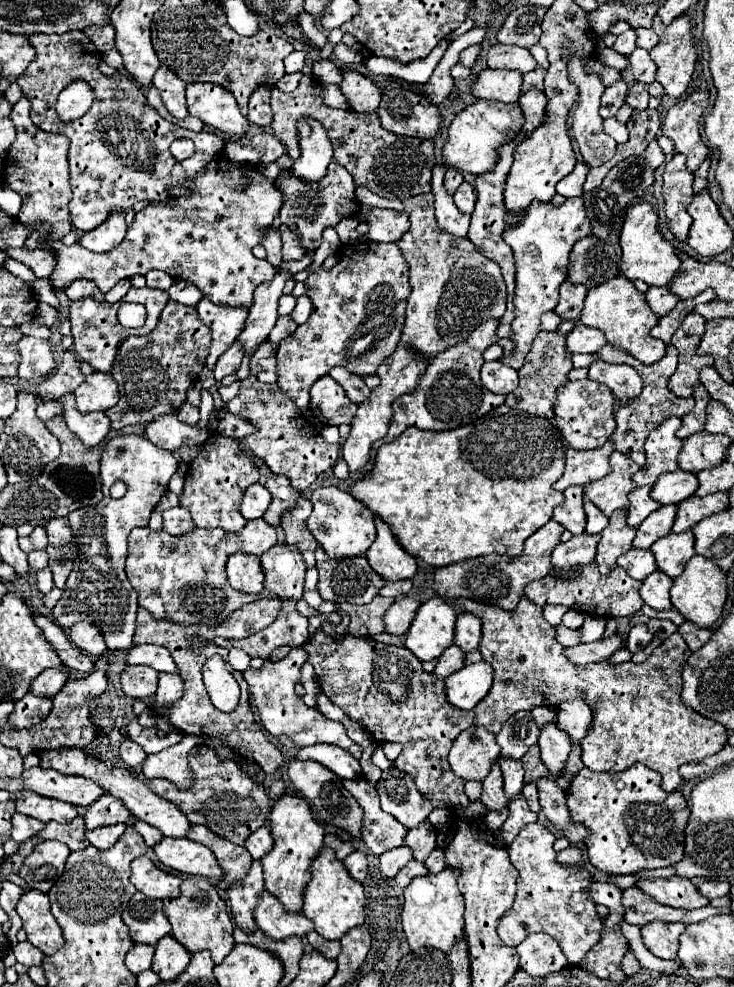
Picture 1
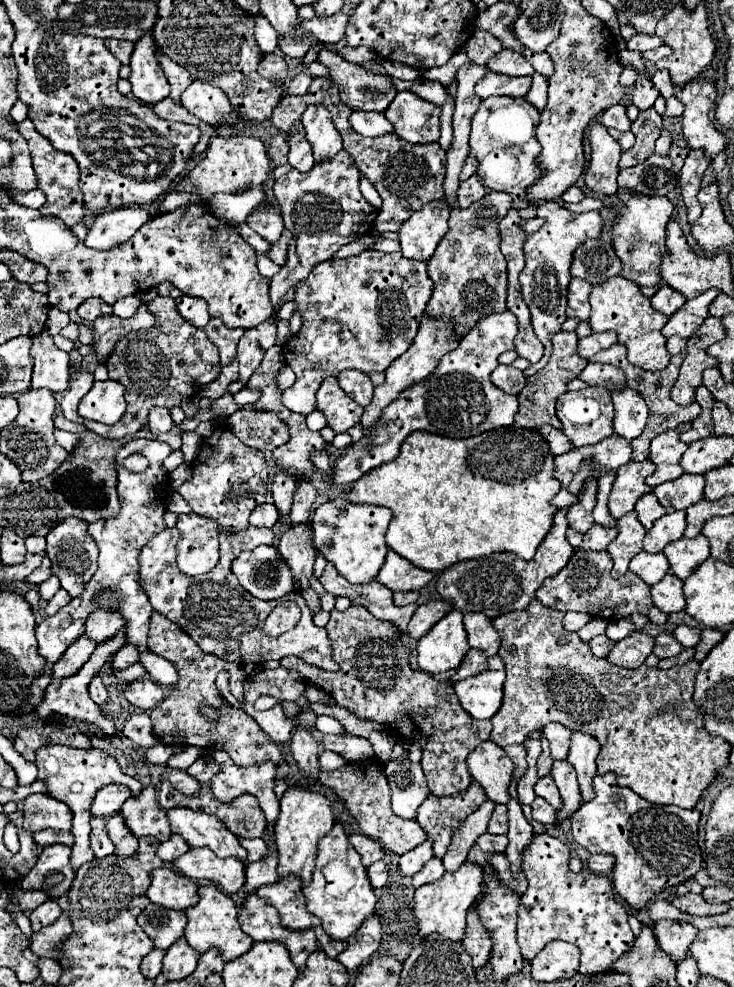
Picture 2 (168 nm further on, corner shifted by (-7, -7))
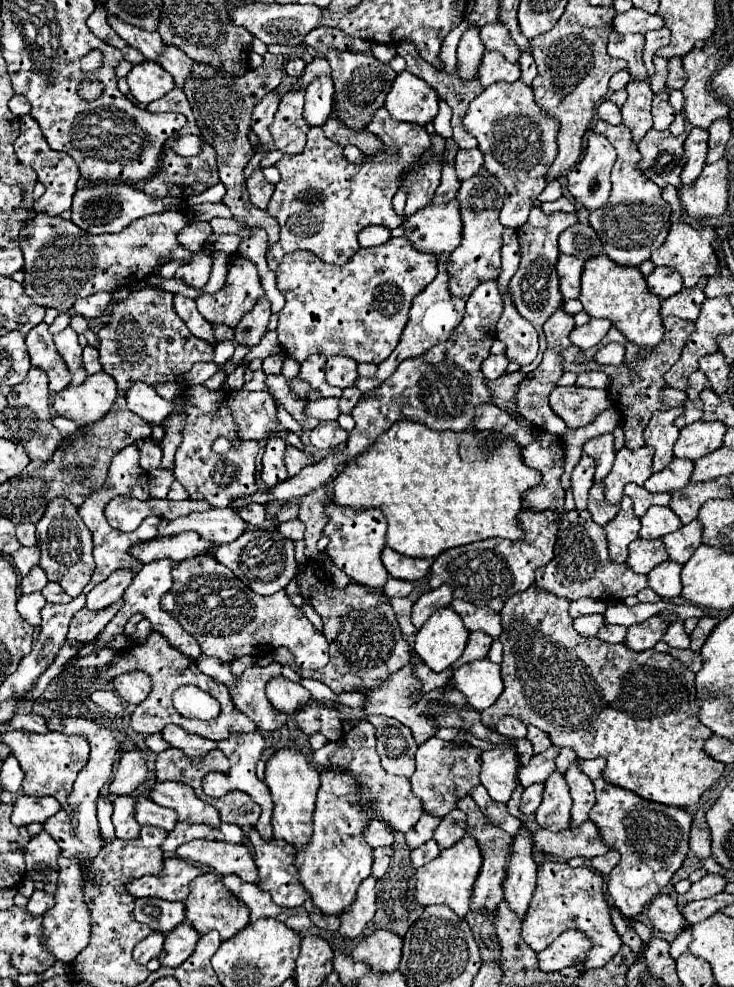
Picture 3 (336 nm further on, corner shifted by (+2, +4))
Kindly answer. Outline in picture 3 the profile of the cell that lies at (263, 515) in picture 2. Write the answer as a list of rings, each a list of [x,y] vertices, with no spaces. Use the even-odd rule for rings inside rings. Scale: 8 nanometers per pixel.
[[[249,503],[249,505],[239,509],[239,515],[249,525],[261,525],[265,521],[265,505],[261,505],[261,503]]]

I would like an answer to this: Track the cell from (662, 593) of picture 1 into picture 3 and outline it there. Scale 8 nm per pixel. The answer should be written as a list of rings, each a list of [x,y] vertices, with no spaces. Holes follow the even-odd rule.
[[[673,561],[659,563],[647,573],[649,587],[663,599],[673,599],[681,595],[681,565]]]

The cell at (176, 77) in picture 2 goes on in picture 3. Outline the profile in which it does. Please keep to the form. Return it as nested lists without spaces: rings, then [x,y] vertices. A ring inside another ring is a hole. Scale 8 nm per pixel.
[[[109,17],[107,21],[117,31],[117,35],[121,39],[125,39],[137,51],[141,51],[149,61],[157,61],[159,59],[161,51],[165,49],[165,43],[161,41],[157,31],[141,31],[141,29],[133,27],[133,25],[125,25],[125,23],[121,23],[121,21],[113,19],[113,17]]]

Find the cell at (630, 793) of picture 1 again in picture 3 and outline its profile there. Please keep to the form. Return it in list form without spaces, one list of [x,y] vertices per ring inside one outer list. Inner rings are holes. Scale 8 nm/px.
[[[603,759],[581,761],[581,771],[593,781],[597,797],[593,809],[589,811],[589,821],[597,825],[599,839],[603,841],[603,845],[613,847],[621,853],[621,861],[609,873],[607,891],[613,897],[615,907],[627,919],[633,919],[655,895],[661,893],[661,889],[669,883],[673,873],[687,857],[691,813],[681,807],[645,801],[633,791],[625,791],[617,785],[603,781],[603,767]]]

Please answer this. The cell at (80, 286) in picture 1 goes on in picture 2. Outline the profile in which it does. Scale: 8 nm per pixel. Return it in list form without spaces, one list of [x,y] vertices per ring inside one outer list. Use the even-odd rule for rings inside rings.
[[[90,298],[90,300],[86,300],[76,312],[80,314],[82,320],[94,322],[98,316],[112,314],[112,306],[106,306],[106,302],[102,302],[102,300],[98,300],[98,298]]]

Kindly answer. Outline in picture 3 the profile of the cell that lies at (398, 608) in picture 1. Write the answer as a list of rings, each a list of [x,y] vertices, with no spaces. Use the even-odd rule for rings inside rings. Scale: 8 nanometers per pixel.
[[[441,585],[429,593],[423,593],[415,605],[413,605],[413,611],[411,611],[411,623],[419,629],[433,611],[437,611],[439,607],[447,607],[453,599],[453,593],[449,589],[449,585]]]

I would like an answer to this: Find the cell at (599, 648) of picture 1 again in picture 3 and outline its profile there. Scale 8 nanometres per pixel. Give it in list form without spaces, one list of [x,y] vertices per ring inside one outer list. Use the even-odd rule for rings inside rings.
[[[653,615],[653,617],[649,617],[649,621],[643,621],[643,623],[629,627],[623,645],[631,651],[653,649],[653,645],[657,641],[661,641],[665,627],[667,627],[667,621],[661,615]]]

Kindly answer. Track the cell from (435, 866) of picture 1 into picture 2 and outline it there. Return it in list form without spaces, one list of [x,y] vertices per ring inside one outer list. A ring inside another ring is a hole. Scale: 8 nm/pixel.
[[[486,800],[476,812],[472,812],[462,824],[458,824],[458,828],[454,830],[452,842],[448,846],[448,852],[442,858],[448,872],[456,872],[464,864],[470,852],[470,846],[478,840],[478,836],[486,834],[488,820],[492,816],[492,808],[494,808],[494,802]]]

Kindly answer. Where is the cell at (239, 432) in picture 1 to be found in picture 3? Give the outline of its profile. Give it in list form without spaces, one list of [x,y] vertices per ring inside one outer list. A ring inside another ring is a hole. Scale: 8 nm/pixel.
[[[233,391],[227,397],[237,435],[245,441],[263,441],[271,435],[281,435],[287,445],[293,445],[297,449],[303,449],[303,441],[291,433],[285,431],[277,419],[277,405],[273,397],[269,397],[269,391]]]

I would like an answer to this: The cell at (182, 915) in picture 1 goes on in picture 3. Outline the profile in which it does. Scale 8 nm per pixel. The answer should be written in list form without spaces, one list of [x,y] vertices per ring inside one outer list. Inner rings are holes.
[[[203,873],[191,883],[191,893],[189,893],[187,901],[185,901],[185,919],[199,935],[205,935],[207,931],[215,929],[215,931],[219,931],[221,939],[227,941],[233,935],[237,935],[241,929],[247,927],[249,909],[245,909],[245,905],[241,905],[241,901],[237,901],[237,897],[233,897],[225,889],[223,881],[217,875]]]

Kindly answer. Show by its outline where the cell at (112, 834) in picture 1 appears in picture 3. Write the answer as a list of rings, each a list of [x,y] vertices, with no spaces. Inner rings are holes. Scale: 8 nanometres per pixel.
[[[115,797],[113,801],[113,825],[117,831],[117,837],[127,841],[135,839],[141,825],[137,825],[133,817],[133,797]]]

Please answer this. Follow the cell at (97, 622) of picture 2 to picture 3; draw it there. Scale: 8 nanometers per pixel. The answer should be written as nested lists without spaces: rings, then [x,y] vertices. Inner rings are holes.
[[[111,573],[103,583],[95,585],[87,593],[85,609],[101,611],[105,607],[111,607],[113,603],[117,603],[121,599],[121,593],[125,591],[125,585],[129,585],[131,579],[133,577],[129,577],[129,573]]]

